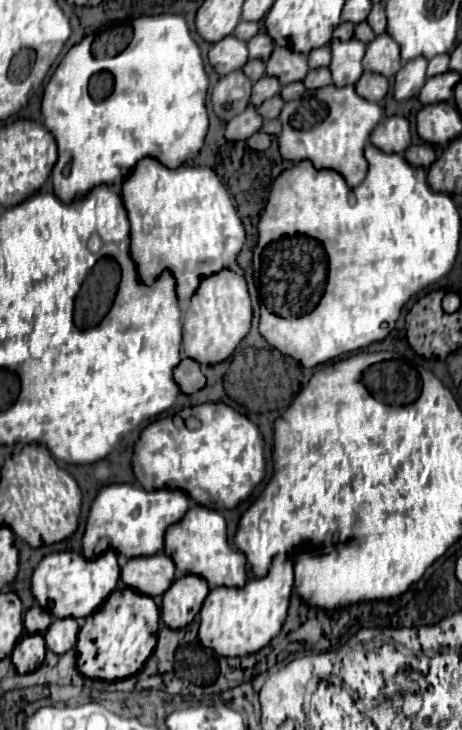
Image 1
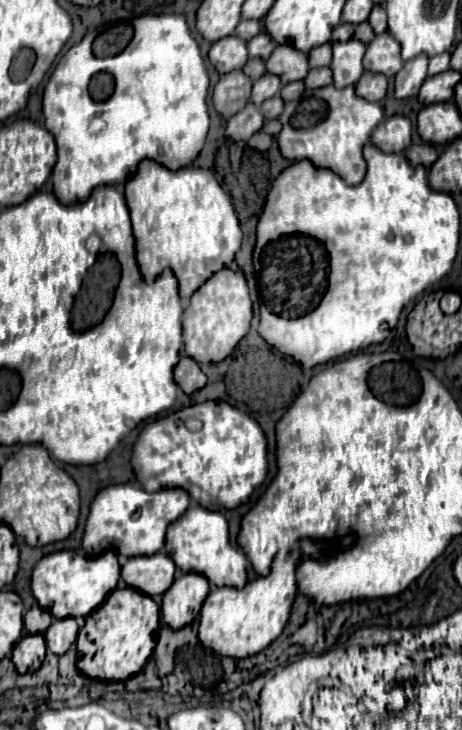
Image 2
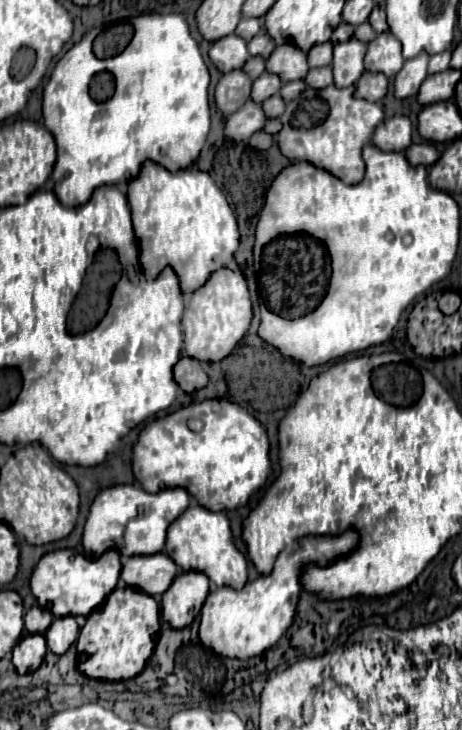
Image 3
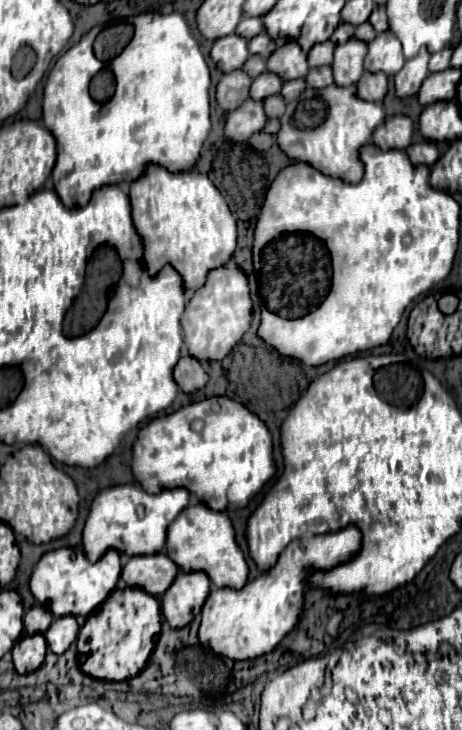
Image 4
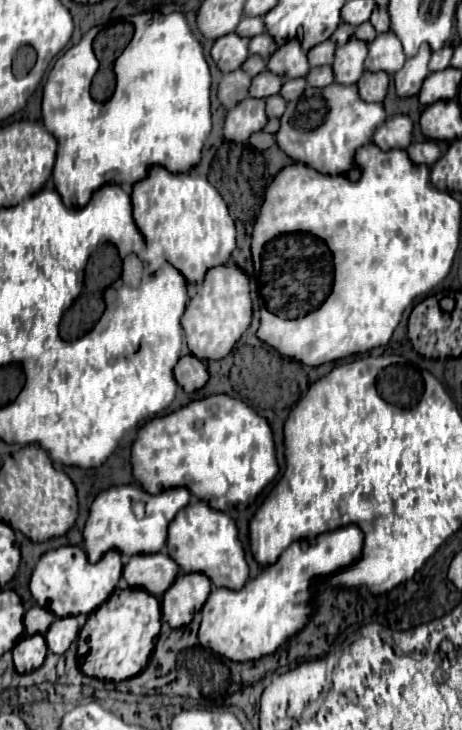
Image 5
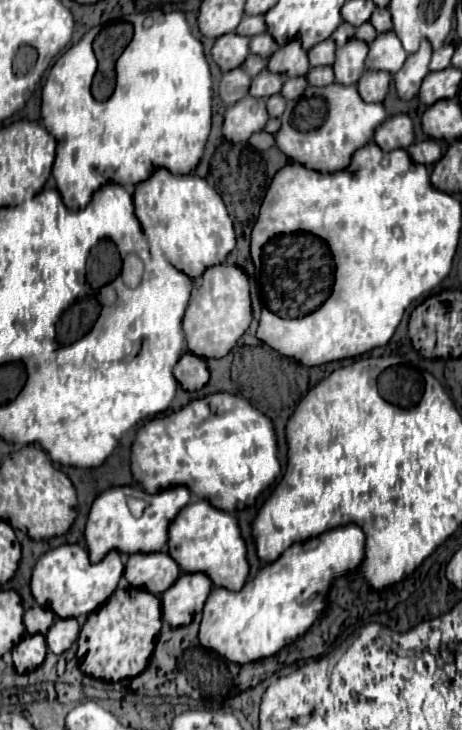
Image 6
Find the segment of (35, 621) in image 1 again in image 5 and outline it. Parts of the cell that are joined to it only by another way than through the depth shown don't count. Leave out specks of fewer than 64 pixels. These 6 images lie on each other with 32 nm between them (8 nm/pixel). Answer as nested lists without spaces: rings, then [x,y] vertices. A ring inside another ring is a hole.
[[[32,606],[24,614],[24,626],[26,626],[28,634],[44,634],[52,622],[54,622],[54,614],[40,606]]]

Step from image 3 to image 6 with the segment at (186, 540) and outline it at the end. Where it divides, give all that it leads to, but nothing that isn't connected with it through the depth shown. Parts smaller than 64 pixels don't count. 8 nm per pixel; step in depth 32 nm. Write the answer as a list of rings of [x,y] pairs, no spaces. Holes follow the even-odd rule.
[[[206,500],[184,506],[168,528],[168,554],[178,562],[182,572],[204,572],[214,586],[238,590],[244,586],[250,566],[246,560],[246,544],[234,516],[212,508]]]

